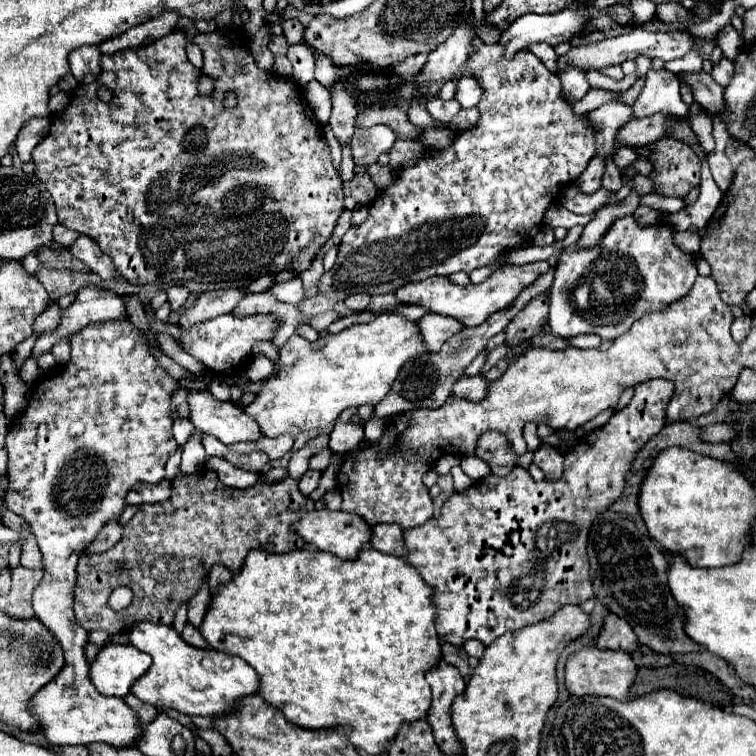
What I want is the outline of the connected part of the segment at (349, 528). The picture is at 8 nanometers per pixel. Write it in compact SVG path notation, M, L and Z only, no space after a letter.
M321 509L321 511L305 513L301 517L301 521L297 523L297 529L299 529L299 535L305 537L307 543L317 545L317 549L333 553L341 559L355 559L355 557L359 557L359 551L371 541L371 529L373 527L357 513Z

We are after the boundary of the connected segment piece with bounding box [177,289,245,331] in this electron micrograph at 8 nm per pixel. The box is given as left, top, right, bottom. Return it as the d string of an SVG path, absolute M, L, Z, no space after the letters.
M219 289L219 291L209 291L203 293L191 309L187 309L181 319L179 319L179 329L187 331L191 329L191 325L213 319L217 315L223 313L231 313L233 307L241 301L241 297L245 297L243 289Z

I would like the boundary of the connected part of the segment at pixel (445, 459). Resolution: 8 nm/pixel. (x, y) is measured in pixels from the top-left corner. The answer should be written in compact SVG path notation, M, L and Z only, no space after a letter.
M445 454L434 464L434 469L439 475L448 474L452 467L460 464L460 458L457 455Z

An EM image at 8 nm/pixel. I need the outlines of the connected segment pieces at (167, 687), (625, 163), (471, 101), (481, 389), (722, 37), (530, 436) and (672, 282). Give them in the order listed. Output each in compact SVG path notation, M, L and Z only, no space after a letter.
M141 621L129 629L129 639L131 645L153 657L151 673L135 681L135 689L131 691L145 703L169 707L189 717L225 717L237 709L243 697L259 693L259 675L251 665L235 655L191 647L171 625Z
M623 147L623 149L619 149L619 151L615 153L613 161L615 161L615 165L623 171L625 167L629 167L631 163L637 161L637 153L635 153L631 147Z
M459 77L457 79L457 91L455 91L455 99L459 101L461 109L469 109L475 107L479 97L483 97L483 91L479 89L479 83L473 77Z
M475 375L475 377L461 377L455 385L453 385L453 395L457 397L463 397L467 401L483 401L483 397L487 395L487 385L489 381L481 375Z
M731 23L725 25L725 27L721 27L719 33L717 33L717 37L719 37L719 47L721 47L723 55L729 57L729 59L735 59L737 53L739 53L739 49L741 49L741 45L743 45L743 39L735 31L735 27Z
M527 423L527 425L525 425L523 437L525 437L525 441L527 441L529 451L535 451L535 449L539 447L539 443L541 443L539 437L537 437L537 433L535 433L535 423Z
M631 215L617 217L595 247L585 249L575 243L571 247L565 247L563 253L559 255L557 267L555 267L555 281L549 289L551 331L553 335L563 339L571 335L583 335L583 333L593 333L593 335L599 335L601 339L617 339L645 313L663 311L675 301L683 299L693 287L697 275L699 273L695 267L695 257L689 253L683 253L673 243L673 229L667 223L641 227Z

